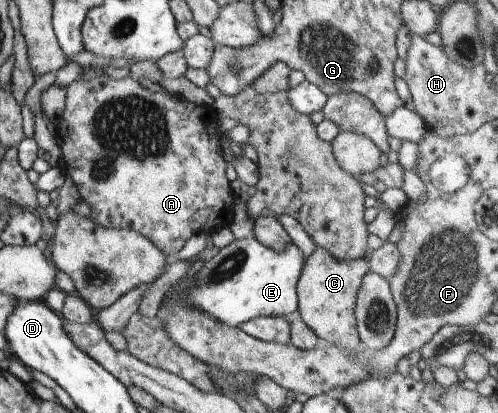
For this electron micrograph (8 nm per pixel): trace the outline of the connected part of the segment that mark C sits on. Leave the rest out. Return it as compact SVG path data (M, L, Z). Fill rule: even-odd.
M319 248L306 257L296 283L297 310L301 321L316 337L347 350L360 347L354 303L360 281L367 271L368 253L361 262L336 262Z

